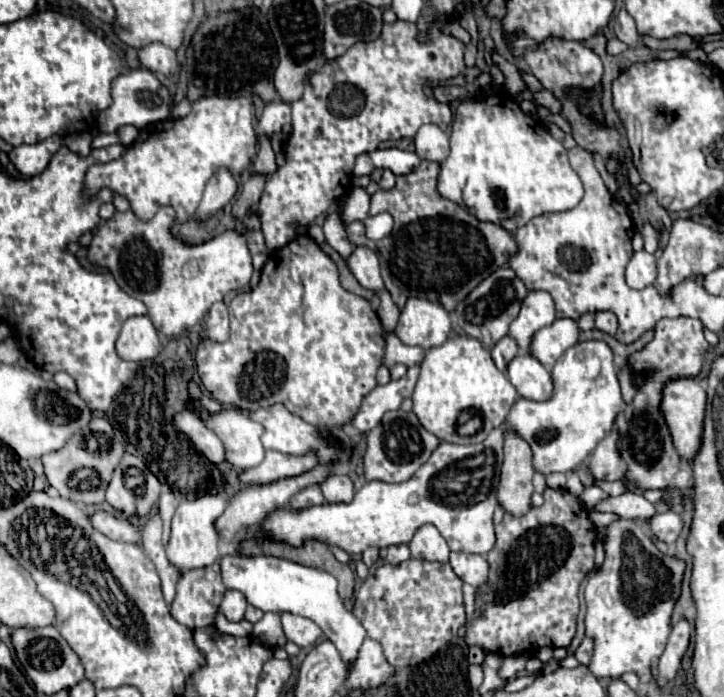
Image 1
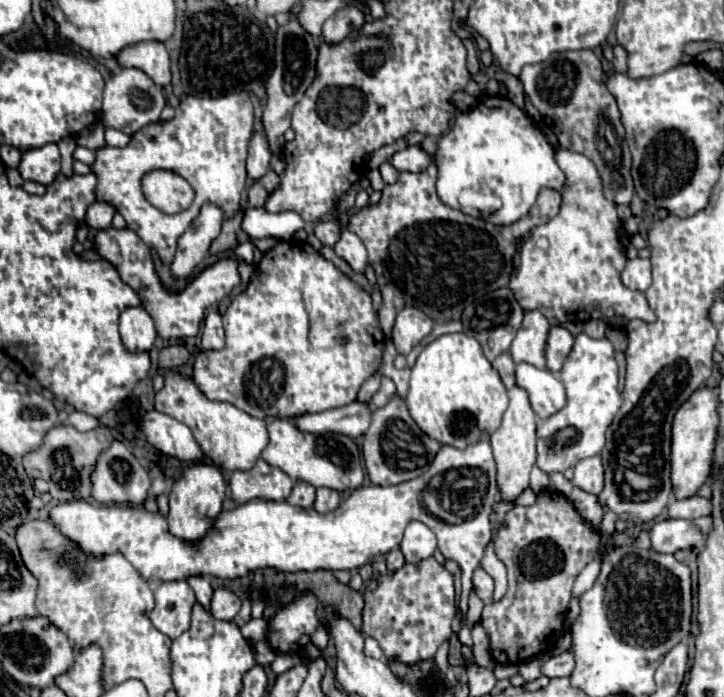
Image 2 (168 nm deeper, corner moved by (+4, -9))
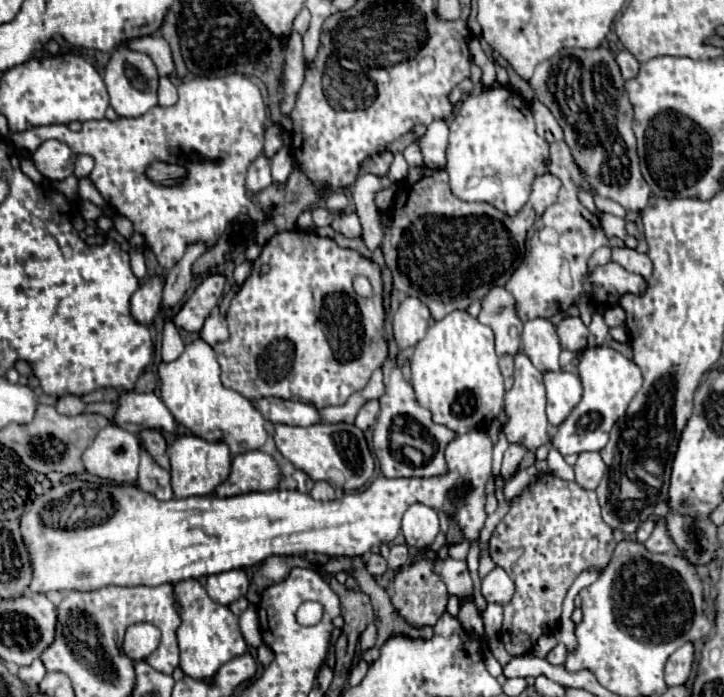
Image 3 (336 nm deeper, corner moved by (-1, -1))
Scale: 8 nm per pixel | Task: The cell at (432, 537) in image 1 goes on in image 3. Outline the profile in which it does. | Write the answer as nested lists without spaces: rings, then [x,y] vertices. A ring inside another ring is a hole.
[[[413,504],[403,516],[405,542],[415,550],[425,550],[439,534],[439,516],[433,508]]]

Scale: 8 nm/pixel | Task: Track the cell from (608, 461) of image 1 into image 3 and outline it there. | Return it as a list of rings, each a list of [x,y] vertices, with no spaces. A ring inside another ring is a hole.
[[[581,452],[579,460],[575,464],[575,482],[581,488],[595,490],[605,474],[607,466],[603,464],[603,458],[599,452]]]

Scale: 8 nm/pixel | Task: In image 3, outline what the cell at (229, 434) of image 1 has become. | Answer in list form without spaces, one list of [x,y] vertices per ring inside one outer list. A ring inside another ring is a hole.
[[[201,338],[187,344],[185,352],[177,360],[169,364],[161,362],[159,382],[161,400],[175,414],[175,418],[195,436],[207,442],[225,442],[231,450],[231,456],[259,450],[265,444],[267,420],[247,398],[221,384],[217,356],[213,348]]]

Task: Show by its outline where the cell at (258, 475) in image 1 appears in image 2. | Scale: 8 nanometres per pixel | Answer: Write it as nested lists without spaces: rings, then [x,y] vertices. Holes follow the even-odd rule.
[[[262,458],[246,472],[236,470],[230,478],[230,498],[236,504],[250,502],[252,498],[286,500],[296,482],[280,468],[270,466]]]

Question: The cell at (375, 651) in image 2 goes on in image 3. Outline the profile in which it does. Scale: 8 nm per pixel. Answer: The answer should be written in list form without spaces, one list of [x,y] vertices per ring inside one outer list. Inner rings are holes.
[[[369,624],[365,628],[365,632],[361,634],[361,638],[359,638],[359,648],[365,652],[365,650],[373,648],[375,642],[377,642],[377,626],[375,624]]]

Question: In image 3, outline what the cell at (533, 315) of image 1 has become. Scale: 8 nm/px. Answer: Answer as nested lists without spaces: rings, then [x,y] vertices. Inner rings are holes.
[[[535,318],[527,320],[523,326],[523,354],[529,356],[529,360],[541,370],[559,370],[559,340],[555,326],[547,318]]]

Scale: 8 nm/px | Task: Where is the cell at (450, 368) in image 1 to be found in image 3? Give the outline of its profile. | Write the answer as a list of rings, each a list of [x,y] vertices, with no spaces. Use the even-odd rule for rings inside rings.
[[[465,310],[451,312],[427,330],[427,336],[415,346],[411,358],[411,384],[417,402],[433,414],[433,422],[447,426],[455,434],[471,430],[489,430],[503,408],[503,376],[499,356],[493,348],[493,332],[477,322]]]

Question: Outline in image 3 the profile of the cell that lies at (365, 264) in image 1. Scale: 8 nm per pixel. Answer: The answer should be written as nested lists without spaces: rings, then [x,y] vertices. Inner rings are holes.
[[[349,210],[349,212],[339,212],[339,214],[335,214],[331,228],[333,228],[335,232],[347,236],[347,238],[361,238],[361,236],[363,236],[363,226],[361,226],[357,214],[351,212],[351,210]]]

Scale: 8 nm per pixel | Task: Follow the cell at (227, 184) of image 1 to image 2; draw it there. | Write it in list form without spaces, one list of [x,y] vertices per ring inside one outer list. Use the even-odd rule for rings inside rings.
[[[204,204],[200,216],[192,222],[192,226],[178,240],[178,250],[174,262],[170,264],[170,272],[176,278],[188,278],[198,262],[208,254],[212,240],[220,234],[222,226],[222,210],[214,204]]]

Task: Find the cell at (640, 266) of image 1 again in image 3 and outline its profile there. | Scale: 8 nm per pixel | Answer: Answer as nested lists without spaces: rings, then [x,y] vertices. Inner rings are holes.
[[[613,248],[611,252],[611,260],[621,264],[625,270],[643,276],[645,280],[651,276],[653,272],[653,262],[647,254],[639,254],[637,250],[631,248]]]

